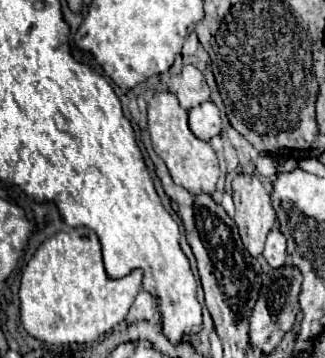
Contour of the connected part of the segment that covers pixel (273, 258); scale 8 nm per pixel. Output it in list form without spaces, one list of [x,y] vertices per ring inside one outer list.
[[[275,225],[269,235],[267,235],[267,241],[265,241],[265,251],[263,251],[263,257],[267,259],[267,263],[271,267],[281,267],[287,259],[287,251],[285,251],[285,237],[283,233],[279,231],[279,227]]]

